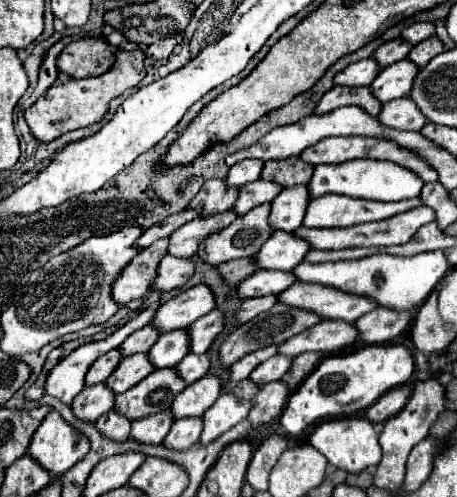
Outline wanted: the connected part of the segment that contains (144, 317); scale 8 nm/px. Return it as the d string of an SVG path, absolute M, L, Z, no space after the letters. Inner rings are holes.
M154 304L154 306L146 308L146 310L142 310L136 318L128 320L128 322L126 322L126 326L118 328L118 330L116 330L114 334L110 334L108 338L104 338L104 340L100 340L100 342L88 342L88 344L82 344L80 348L76 348L74 352L70 352L66 358L62 358L62 360L60 360L60 364L58 364L56 368L52 368L52 370L50 370L48 380L46 380L44 394L46 394L46 396L54 396L54 398L58 398L62 404L72 404L74 396L84 388L84 376L86 376L88 368L92 366L92 362L94 362L96 358L100 358L102 354L106 354L106 352L110 352L110 350L118 348L118 346L120 346L120 344L122 344L122 342L124 342L132 332L136 332L136 330L144 328L144 326L152 320L152 316L154 316L156 308L158 308L158 304Z

